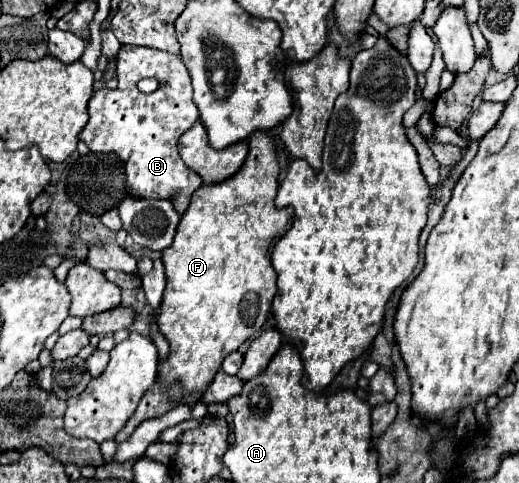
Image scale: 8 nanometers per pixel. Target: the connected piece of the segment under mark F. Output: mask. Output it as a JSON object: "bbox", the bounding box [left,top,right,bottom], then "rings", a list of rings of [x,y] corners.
{"bbox":[158,130,294,404],"rings":[[[258,130],[250,136],[248,144],[248,156],[236,174],[216,184],[202,184],[196,194],[192,194],[190,206],[180,218],[172,246],[162,252],[166,290],[158,312],[158,328],[170,344],[170,356],[158,366],[158,380],[164,384],[182,382],[188,404],[194,404],[204,392],[204,386],[208,386],[208,382],[220,370],[222,360],[238,350],[244,340],[260,332],[276,294],[276,270],[270,262],[270,250],[274,242],[290,228],[294,210],[278,208],[274,204],[280,162],[272,136]]]}

